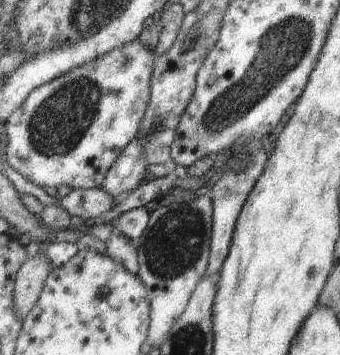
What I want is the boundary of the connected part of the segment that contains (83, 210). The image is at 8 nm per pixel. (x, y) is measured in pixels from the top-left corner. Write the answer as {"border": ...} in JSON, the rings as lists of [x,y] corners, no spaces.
{"border":[[[96,187],[95,189],[73,189],[65,197],[57,197],[53,193],[53,198],[56,198],[60,203],[60,206],[68,211],[68,213],[74,217],[81,217],[87,223],[95,223],[102,215],[107,215],[113,207],[114,200],[109,197],[101,187]]]}

